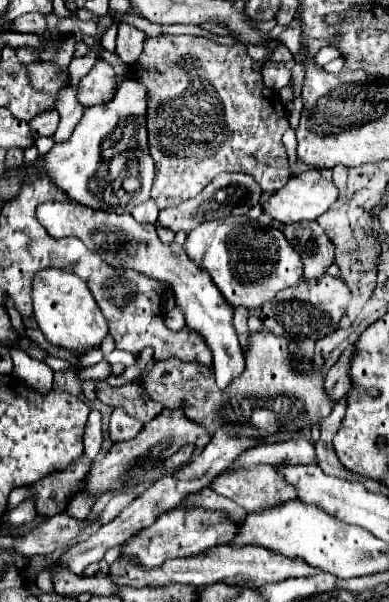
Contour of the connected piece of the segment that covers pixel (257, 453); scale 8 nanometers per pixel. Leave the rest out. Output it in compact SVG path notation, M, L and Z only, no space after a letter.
M287 441L275 445L259 445L249 449L241 461L233 461L229 469L237 469L237 465L309 465L315 459L313 443L309 441Z

